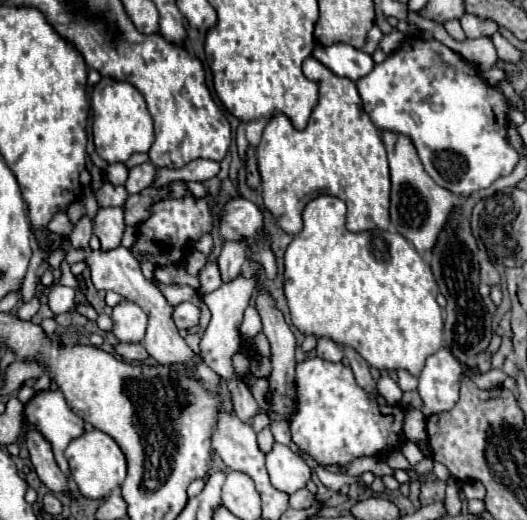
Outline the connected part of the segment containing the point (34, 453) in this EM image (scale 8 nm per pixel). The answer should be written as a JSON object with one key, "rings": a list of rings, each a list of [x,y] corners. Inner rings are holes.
{"rings":[[[27,426],[27,432],[25,432],[25,448],[29,450],[29,460],[35,466],[39,480],[53,492],[69,494],[69,480],[59,470],[49,442],[43,438],[43,434],[39,434],[31,426]]]}

